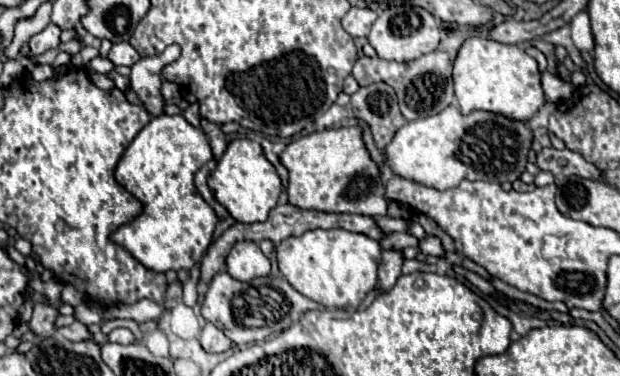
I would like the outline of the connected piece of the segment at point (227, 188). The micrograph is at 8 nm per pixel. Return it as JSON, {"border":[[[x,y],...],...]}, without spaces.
{"border":[[[238,138],[228,144],[224,156],[218,160],[216,170],[208,178],[208,186],[212,188],[216,200],[230,212],[230,216],[244,224],[266,220],[270,208],[276,206],[282,192],[282,182],[276,168],[266,160],[262,146],[250,138]]]}

